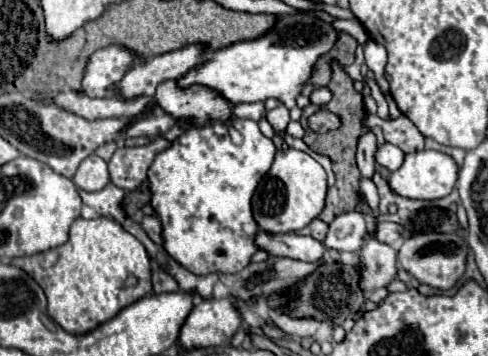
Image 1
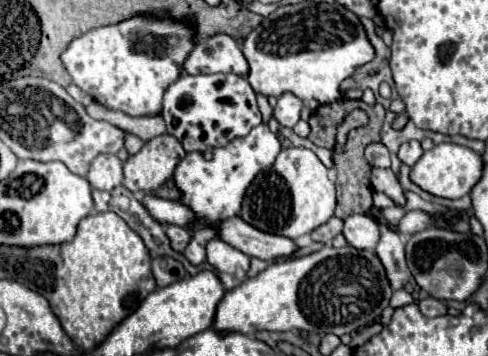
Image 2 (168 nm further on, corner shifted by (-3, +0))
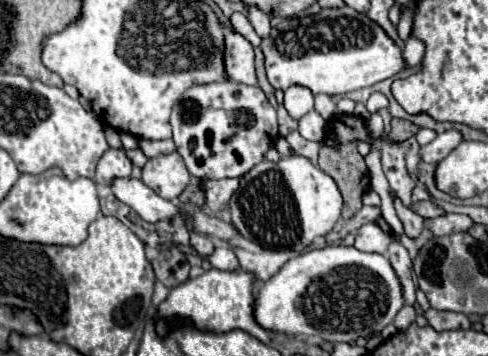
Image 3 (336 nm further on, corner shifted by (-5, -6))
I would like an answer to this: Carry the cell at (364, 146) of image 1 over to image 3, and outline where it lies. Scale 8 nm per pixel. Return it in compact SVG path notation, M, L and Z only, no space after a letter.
M394 198L394 206L396 206L396 212L398 212L398 218L402 220L404 224L404 234L408 238L418 238L420 232L424 230L424 218L418 216L416 212L412 212L410 208L406 208L400 200Z

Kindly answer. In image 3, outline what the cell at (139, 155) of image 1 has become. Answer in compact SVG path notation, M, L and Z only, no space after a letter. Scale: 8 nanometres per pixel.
M172 152L166 156L150 158L142 168L142 182L150 186L158 196L172 200L178 198L188 186L190 172L182 156L178 156L178 152Z

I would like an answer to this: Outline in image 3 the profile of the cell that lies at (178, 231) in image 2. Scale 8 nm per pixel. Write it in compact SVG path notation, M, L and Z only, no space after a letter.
M192 232L190 244L196 248L196 252L198 252L202 258L210 256L210 254L214 252L214 248L216 248L214 242L212 242L212 238L208 238L208 236L204 236L204 234L198 234L198 232Z

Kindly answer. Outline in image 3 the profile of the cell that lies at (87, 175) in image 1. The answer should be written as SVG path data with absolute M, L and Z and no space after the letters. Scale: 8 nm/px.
M108 148L100 162L98 162L98 168L96 168L96 176L94 180L98 184L110 184L110 180L114 176L130 176L132 172L132 162L130 158L126 156L124 150L114 150L114 148Z

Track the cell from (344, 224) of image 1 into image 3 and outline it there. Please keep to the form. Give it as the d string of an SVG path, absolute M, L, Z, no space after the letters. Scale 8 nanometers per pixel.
M370 222L370 224L364 224L364 226L358 230L354 248L362 250L362 252L378 252L378 254L386 254L390 242L392 242L390 234L384 234L384 232L380 230L378 224Z

